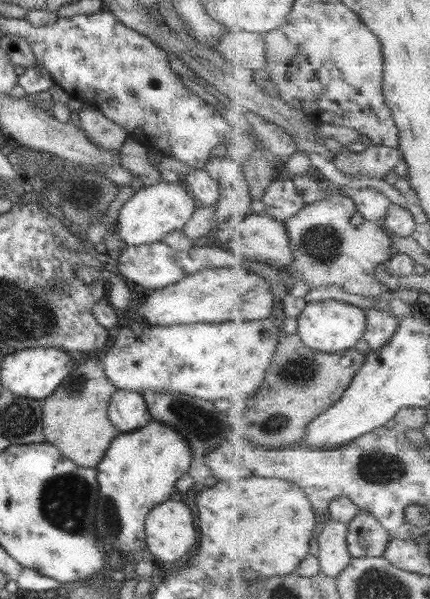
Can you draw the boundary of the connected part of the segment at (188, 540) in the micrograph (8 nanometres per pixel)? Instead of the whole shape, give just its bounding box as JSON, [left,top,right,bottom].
[144,500,196,565]

